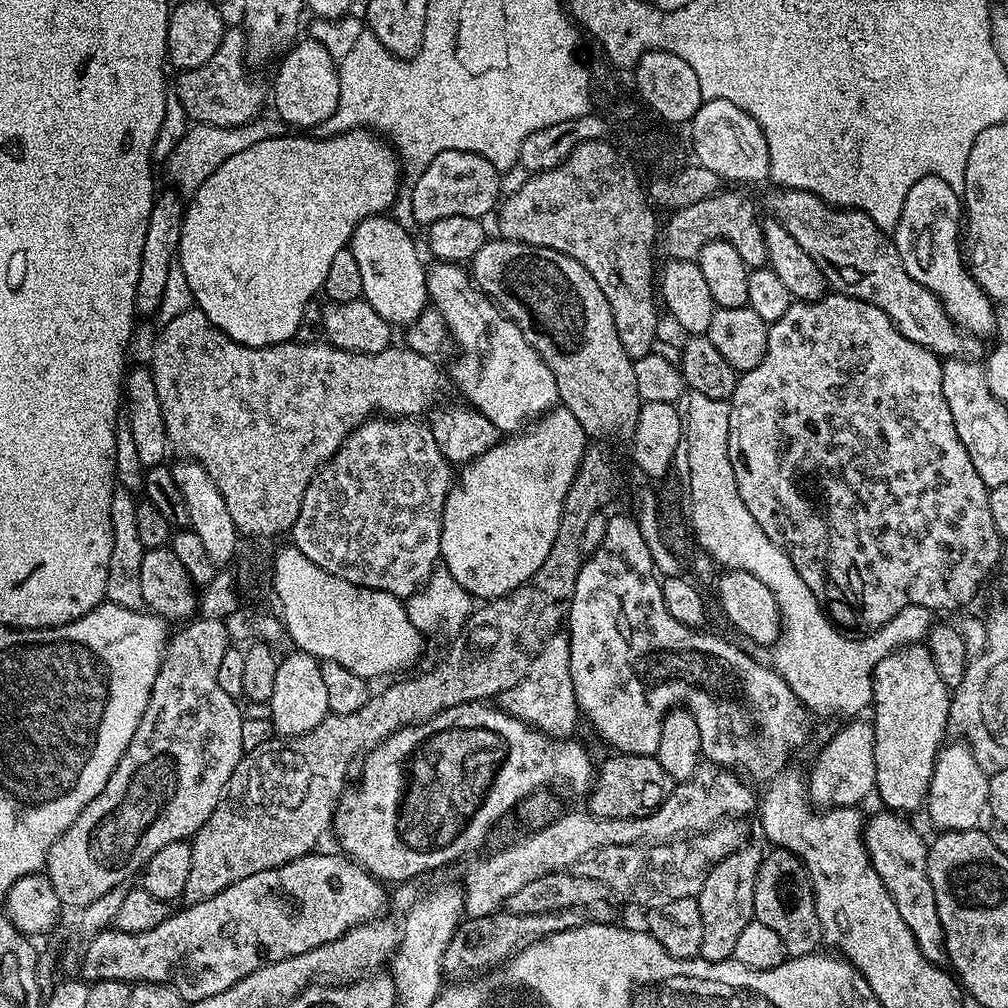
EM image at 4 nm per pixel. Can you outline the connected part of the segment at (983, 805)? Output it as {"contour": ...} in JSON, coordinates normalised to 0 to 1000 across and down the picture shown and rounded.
{"contour":[[[938,737],[929,748],[927,768],[923,772],[919,807],[925,817],[933,825],[949,825],[950,823],[971,822],[972,813],[978,810],[980,800],[981,767],[970,760],[963,742],[959,737]]]}

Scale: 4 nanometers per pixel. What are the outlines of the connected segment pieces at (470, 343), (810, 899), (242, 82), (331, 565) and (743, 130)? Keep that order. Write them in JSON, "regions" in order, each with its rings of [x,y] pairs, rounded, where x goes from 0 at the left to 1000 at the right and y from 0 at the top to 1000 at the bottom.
{"regions":[[[[433,260],[430,266],[424,267],[425,271],[425,296],[428,305],[434,306],[442,315],[445,334],[450,338],[450,345],[456,350],[446,365],[446,373],[452,376],[456,389],[461,393],[463,400],[476,409],[498,431],[511,431],[521,424],[522,419],[528,419],[537,411],[548,408],[553,404],[556,392],[554,379],[550,379],[550,371],[546,371],[546,363],[538,359],[538,355],[522,339],[518,327],[506,314],[502,313],[492,301],[484,297],[477,286],[473,286],[465,267],[452,260]]],[[[771,840],[762,844],[766,845],[757,846],[748,875],[747,910],[757,918],[764,919],[768,927],[776,931],[776,938],[783,949],[802,948],[815,937],[806,870],[787,845]]],[[[223,27],[222,37],[208,62],[200,62],[195,67],[184,67],[173,79],[173,92],[180,99],[188,120],[196,123],[211,123],[221,127],[231,127],[247,123],[255,118],[262,107],[264,87],[246,76],[242,60],[246,56],[246,42],[241,27]]],[[[366,415],[360,421],[349,428],[341,437],[339,443],[326,454],[312,470],[308,482],[304,482],[304,494],[300,494],[300,506],[296,506],[296,514],[288,526],[289,539],[308,558],[314,560],[319,565],[339,573],[343,577],[353,579],[357,583],[370,583],[372,587],[386,587],[388,591],[404,593],[413,590],[424,580],[429,567],[438,559],[437,539],[438,538],[438,506],[442,502],[444,487],[450,479],[450,464],[444,459],[444,455],[435,446],[435,438],[431,438],[431,431],[428,424],[421,425],[409,415]]],[[[699,99],[694,104],[692,113],[685,120],[687,127],[687,151],[689,162],[700,169],[708,169],[715,180],[739,179],[746,183],[749,179],[762,179],[764,153],[760,145],[760,137],[740,109],[728,105],[728,101],[719,99]]]]}

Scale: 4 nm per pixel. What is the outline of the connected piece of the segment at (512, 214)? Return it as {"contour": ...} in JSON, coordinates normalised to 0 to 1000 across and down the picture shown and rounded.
{"contour":[[[602,138],[577,141],[554,165],[550,165],[541,171],[527,172],[527,174],[523,176],[524,180],[522,180],[517,187],[510,188],[505,194],[503,191],[494,206],[494,211],[496,210],[495,233],[501,238],[513,238],[526,244],[549,246],[550,248],[554,248],[554,252],[562,252],[565,256],[577,260],[577,264],[581,264],[581,268],[585,268],[585,272],[589,272],[589,280],[593,280],[593,284],[597,284],[597,292],[601,292],[601,296],[607,299],[609,323],[613,327],[613,339],[617,339],[621,351],[630,358],[633,355],[644,352],[644,350],[648,348],[647,340],[651,337],[651,302],[653,306],[653,298],[649,293],[649,266],[647,270],[646,250],[647,245],[649,245],[650,242],[652,245],[653,242],[653,222],[651,226],[650,214],[652,211],[649,209],[648,203],[641,197],[641,190],[637,183],[635,187],[634,177],[615,160],[614,153],[611,152],[603,142],[604,140]]]}

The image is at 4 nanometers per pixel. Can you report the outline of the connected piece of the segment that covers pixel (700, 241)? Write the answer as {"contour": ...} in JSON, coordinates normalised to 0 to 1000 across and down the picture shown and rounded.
{"contour":[[[715,188],[709,190],[704,196],[696,196],[696,200],[688,200],[688,204],[672,206],[666,211],[663,223],[657,226],[657,246],[664,251],[662,252],[668,258],[689,258],[690,254],[696,248],[696,244],[702,238],[719,238],[736,252],[736,260],[740,260],[743,267],[756,266],[762,261],[760,252],[760,240],[758,239],[758,227],[755,219],[750,219],[750,206],[734,190],[721,190]]]}

